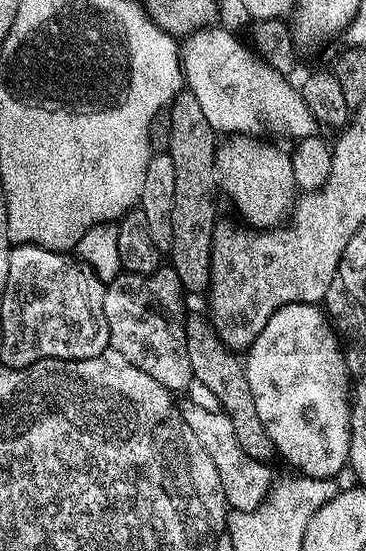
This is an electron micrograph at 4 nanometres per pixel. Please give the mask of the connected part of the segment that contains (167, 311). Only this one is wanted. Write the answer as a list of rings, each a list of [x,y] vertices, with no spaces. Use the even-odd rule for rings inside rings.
[[[161,266],[156,271],[146,274],[121,271],[120,275],[115,276],[113,280],[107,281],[104,292],[106,322],[110,326],[108,343],[111,351],[122,354],[126,362],[134,362],[138,370],[146,370],[146,374],[150,374],[154,382],[158,382],[173,394],[183,393],[193,381],[190,358],[186,358],[184,299],[186,299],[186,293],[182,282],[170,266]]]

